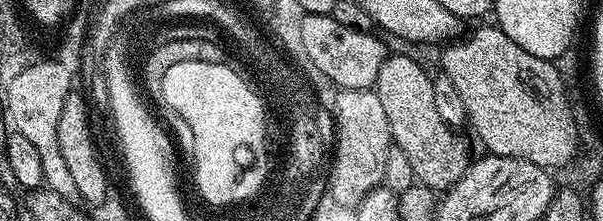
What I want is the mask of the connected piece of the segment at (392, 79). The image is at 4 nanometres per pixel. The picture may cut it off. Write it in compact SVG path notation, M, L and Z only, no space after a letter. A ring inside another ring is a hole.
M390 54L383 61L383 69L379 69L375 90L379 102L382 103L383 109L387 113L387 125L393 142L399 149L403 149L407 161L411 161L411 169L415 169L417 183L430 187L437 193L444 192L456 185L459 177L463 177L463 173L470 165L471 154L469 155L469 147L465 144L465 139L461 136L461 133L454 133L445 124L443 117L439 117L433 100L433 79L431 75L428 75L411 56Z

